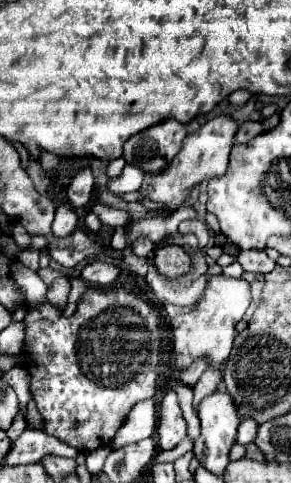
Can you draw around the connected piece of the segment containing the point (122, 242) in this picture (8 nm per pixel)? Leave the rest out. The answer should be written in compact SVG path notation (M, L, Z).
M125 226L117 227L111 238L110 247L115 250L123 250L128 246L128 241L125 237Z

